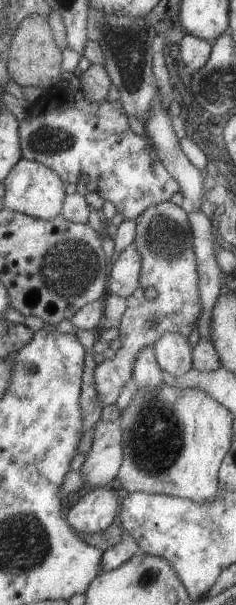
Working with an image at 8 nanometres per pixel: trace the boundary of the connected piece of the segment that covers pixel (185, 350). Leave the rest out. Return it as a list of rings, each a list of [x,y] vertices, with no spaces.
[[[165,332],[153,347],[158,364],[173,377],[182,376],[194,368],[193,347],[183,334]]]

